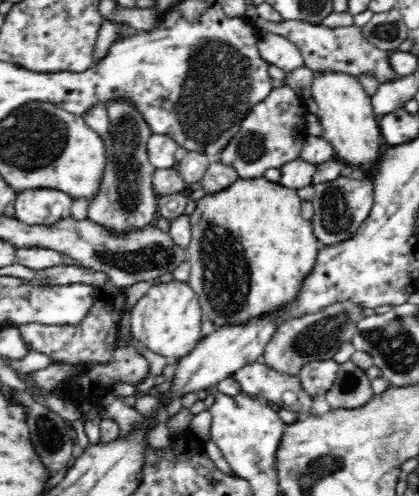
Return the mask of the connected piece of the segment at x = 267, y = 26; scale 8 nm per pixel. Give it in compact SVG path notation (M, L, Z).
M258 18L255 24L261 31L281 36L297 46L304 59L304 65L312 72L343 72L355 77L373 77L377 84L388 84L400 80L400 75L390 62L391 52L376 48L365 38L362 28L328 28L323 24L313 25L299 20L270 22Z

